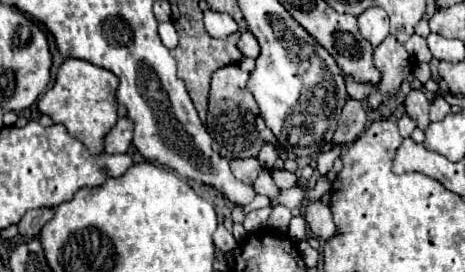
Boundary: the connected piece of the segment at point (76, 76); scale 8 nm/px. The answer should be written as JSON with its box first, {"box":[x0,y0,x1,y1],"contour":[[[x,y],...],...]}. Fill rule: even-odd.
{"box":[38,59,118,155],"contour":[[[66,59],[56,73],[54,85],[38,99],[38,109],[54,123],[64,123],[68,133],[80,139],[90,149],[90,153],[96,155],[104,151],[104,137],[118,119],[114,95],[116,87],[118,77],[112,71],[92,65],[84,59]]]}

